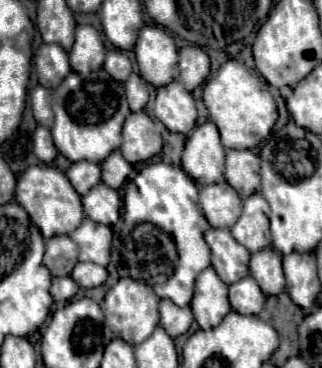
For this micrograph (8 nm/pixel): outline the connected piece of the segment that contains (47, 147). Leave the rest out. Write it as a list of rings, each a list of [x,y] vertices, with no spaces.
[[[38,126],[36,132],[34,132],[34,154],[44,162],[44,164],[50,164],[58,150],[54,148],[54,140],[50,136],[50,130],[44,128],[44,126]]]

